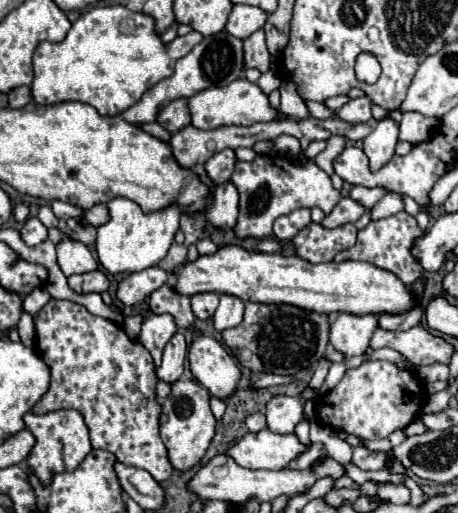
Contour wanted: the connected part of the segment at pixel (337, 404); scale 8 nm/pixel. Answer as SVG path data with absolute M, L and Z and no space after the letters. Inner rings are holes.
M371 360L359 368L347 370L343 380L315 400L317 420L329 428L355 434L363 440L383 440L399 428L407 428L425 404L425 384L409 370L393 362Z

